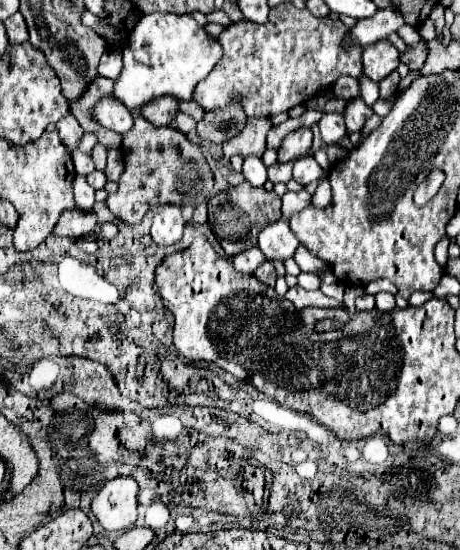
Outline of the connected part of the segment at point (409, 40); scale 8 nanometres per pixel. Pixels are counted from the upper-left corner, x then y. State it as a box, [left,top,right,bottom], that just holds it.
[398,25,420,47]

